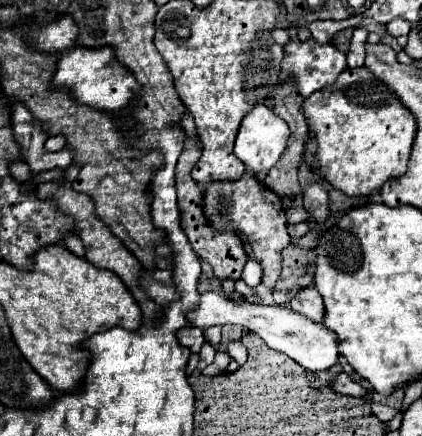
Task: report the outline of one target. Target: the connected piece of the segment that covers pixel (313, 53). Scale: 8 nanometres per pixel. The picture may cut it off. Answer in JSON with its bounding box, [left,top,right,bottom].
[280,29,346,97]

